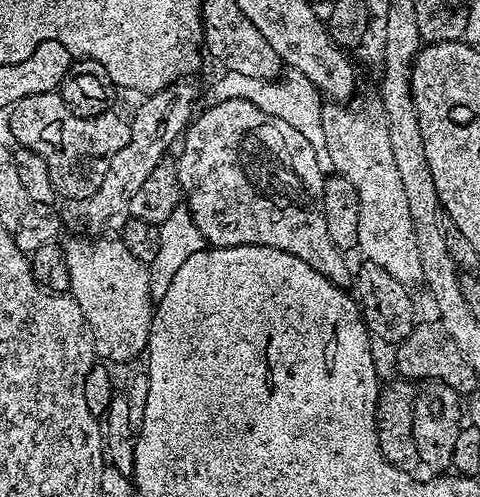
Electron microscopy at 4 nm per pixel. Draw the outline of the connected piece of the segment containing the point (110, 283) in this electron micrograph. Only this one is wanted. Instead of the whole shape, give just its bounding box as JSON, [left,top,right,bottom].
[64,237,155,363]

